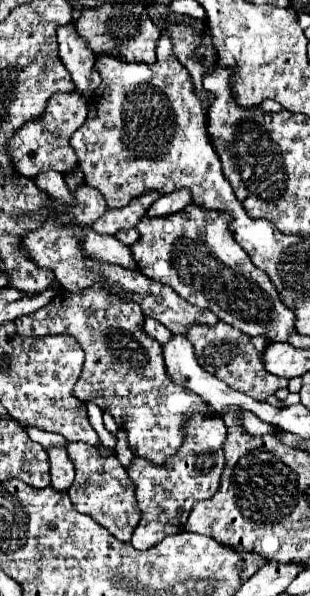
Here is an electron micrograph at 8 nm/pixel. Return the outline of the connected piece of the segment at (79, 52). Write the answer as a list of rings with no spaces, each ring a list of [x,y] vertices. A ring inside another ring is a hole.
[[[74,23],[60,25],[56,29],[56,35],[58,35],[58,45],[60,45],[60,59],[76,83],[76,93],[88,97],[90,95],[88,91],[90,73],[92,73],[94,59],[96,59],[92,49],[86,47],[88,41],[78,35]]]

